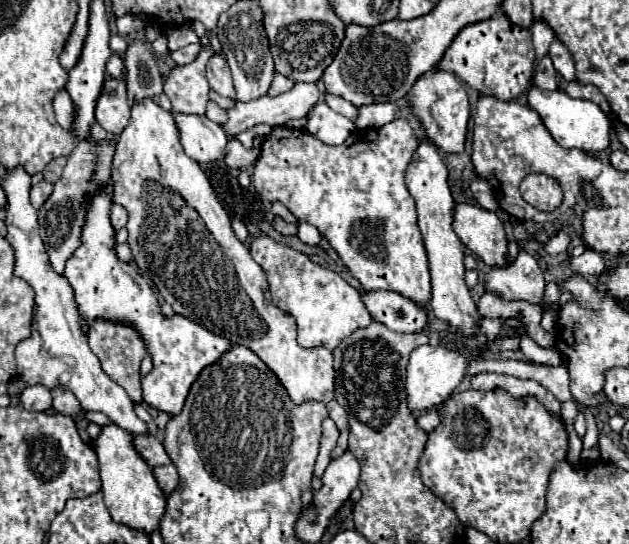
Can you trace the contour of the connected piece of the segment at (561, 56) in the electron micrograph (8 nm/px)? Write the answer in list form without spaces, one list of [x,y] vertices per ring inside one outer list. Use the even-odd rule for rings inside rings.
[[[554,39],[552,45],[550,45],[550,51],[548,55],[552,57],[554,61],[554,69],[566,79],[566,81],[574,81],[574,61],[572,61],[572,55],[568,53],[568,49],[558,41]]]

